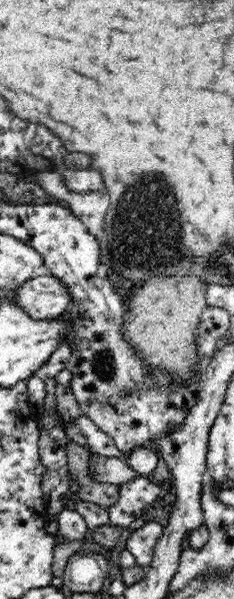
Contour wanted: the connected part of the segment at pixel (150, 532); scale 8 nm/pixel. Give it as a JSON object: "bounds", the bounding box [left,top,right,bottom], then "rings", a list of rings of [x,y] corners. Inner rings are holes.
{"bounds":[125,521,163,568],"rings":[[[155,521],[148,522],[128,536],[125,548],[135,556],[136,564],[145,568],[151,564],[153,548],[155,548],[163,528]]]}

